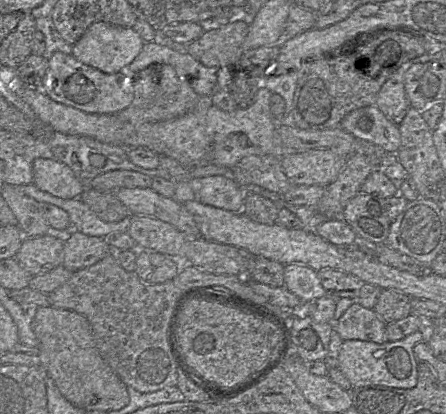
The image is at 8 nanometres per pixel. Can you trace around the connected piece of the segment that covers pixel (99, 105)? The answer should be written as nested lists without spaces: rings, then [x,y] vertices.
[[[60,51],[46,57],[47,68],[42,79],[42,90],[53,101],[92,114],[117,114],[133,101],[135,73],[119,71],[107,74],[78,61],[71,53]]]

